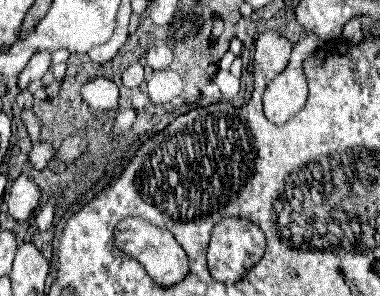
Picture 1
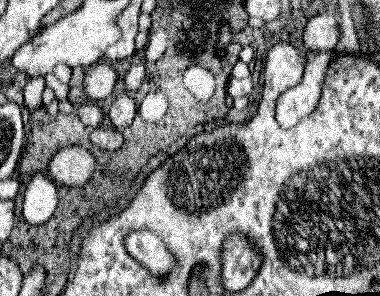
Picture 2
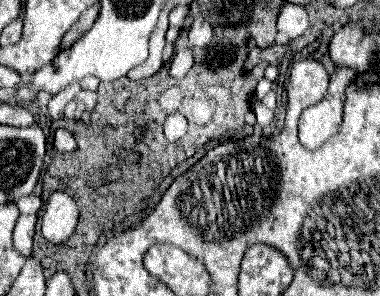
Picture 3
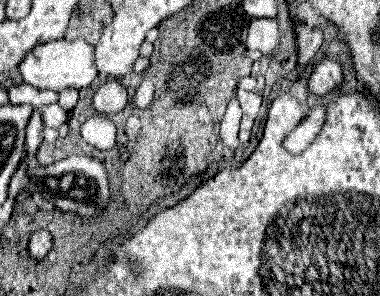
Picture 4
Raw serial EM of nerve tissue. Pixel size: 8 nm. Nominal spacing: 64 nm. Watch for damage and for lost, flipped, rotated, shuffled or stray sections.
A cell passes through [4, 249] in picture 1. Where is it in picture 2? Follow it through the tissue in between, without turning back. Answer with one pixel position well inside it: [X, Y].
[4, 287]

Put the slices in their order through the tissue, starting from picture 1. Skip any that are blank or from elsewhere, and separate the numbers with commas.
1, 3, 2, 4

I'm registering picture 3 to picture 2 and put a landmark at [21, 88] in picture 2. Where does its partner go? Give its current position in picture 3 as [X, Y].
[44, 106]

